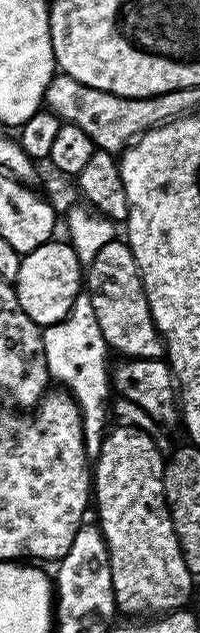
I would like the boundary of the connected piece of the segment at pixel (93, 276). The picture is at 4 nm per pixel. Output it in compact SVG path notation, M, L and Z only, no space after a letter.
M114 240L103 245L95 258L87 263L83 286L91 300L91 308L95 308L99 332L103 332L106 347L114 355L121 354L117 356L122 359L165 358L165 342L151 316L141 273L128 241Z

